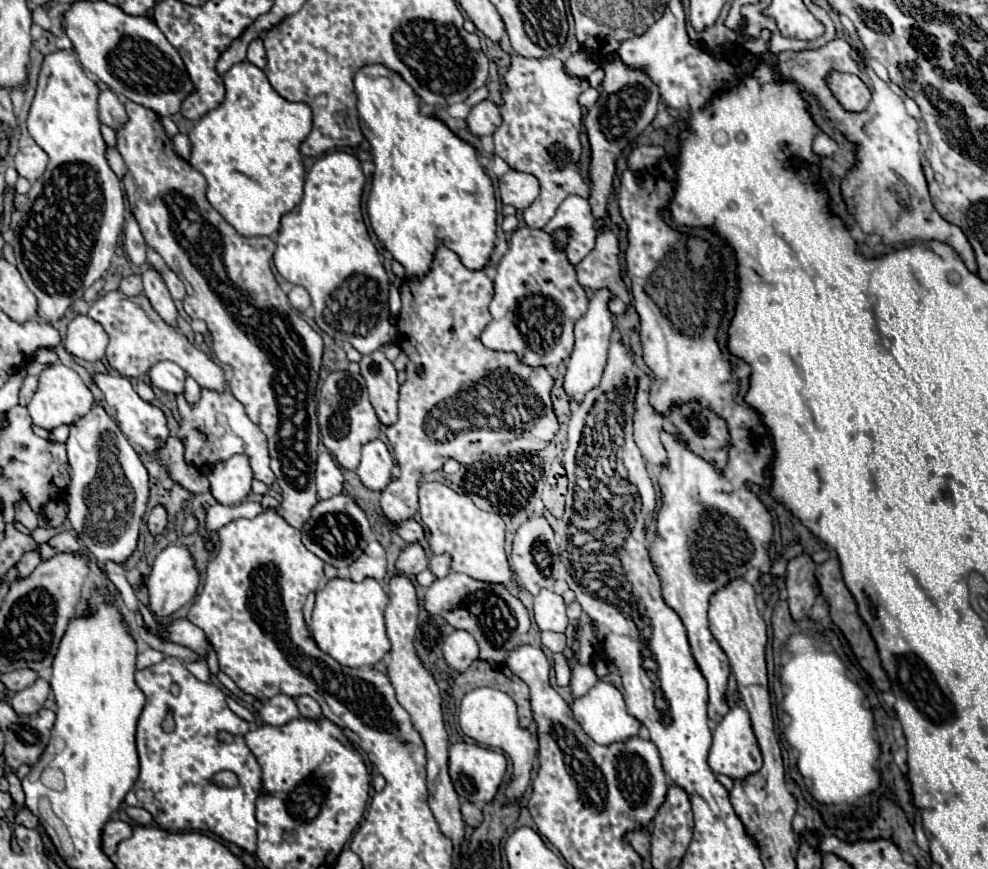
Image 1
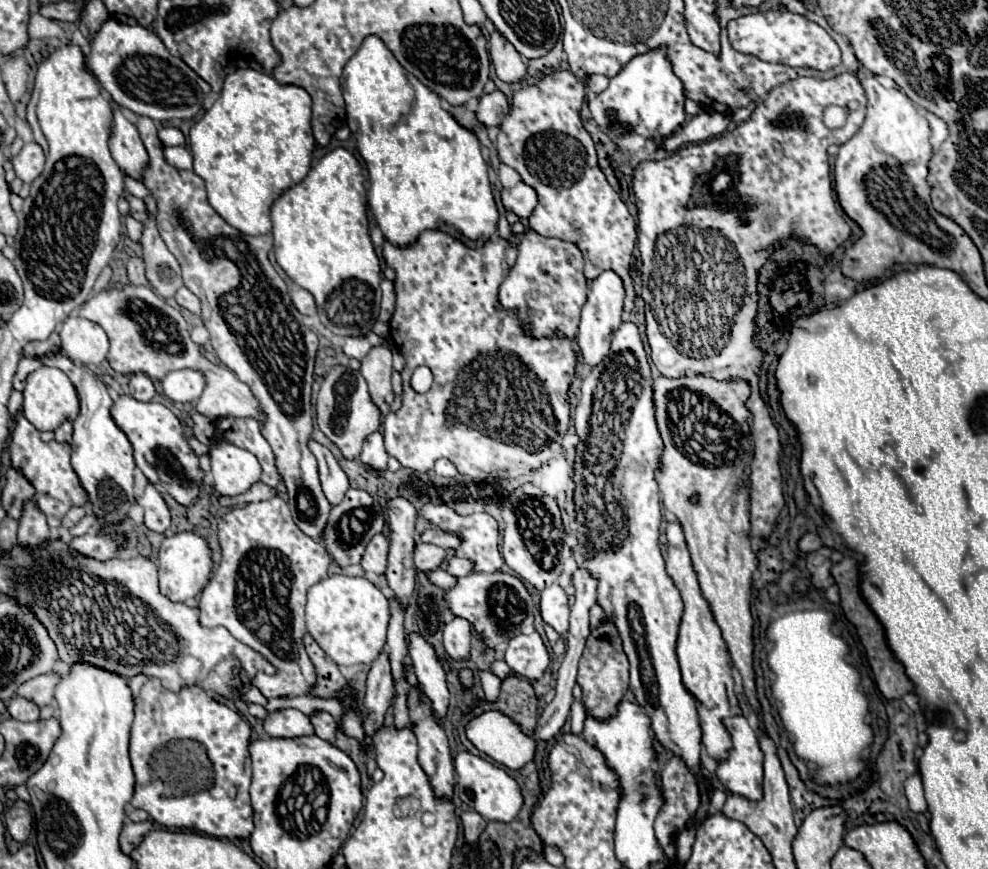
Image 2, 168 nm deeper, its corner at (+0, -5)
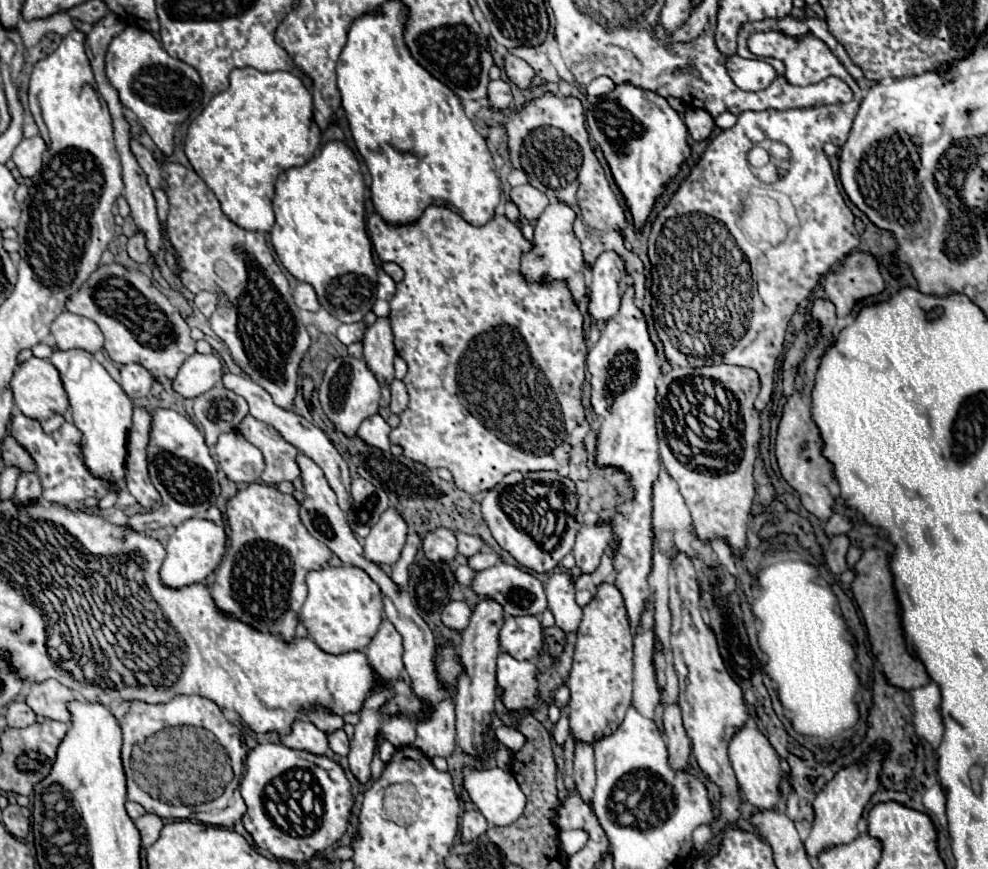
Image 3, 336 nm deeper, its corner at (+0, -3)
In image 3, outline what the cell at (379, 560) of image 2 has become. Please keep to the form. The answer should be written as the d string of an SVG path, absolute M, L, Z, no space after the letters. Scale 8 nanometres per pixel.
M389 506L381 520L371 528L369 536L363 540L365 556L375 564L395 564L399 560L401 548L407 536L407 522L401 514Z

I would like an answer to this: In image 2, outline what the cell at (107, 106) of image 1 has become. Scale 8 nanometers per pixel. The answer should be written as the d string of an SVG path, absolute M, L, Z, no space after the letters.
M113 110L113 124L111 124L111 136L109 136L109 148L111 156L119 164L123 172L133 176L135 180L141 178L141 172L147 164L147 152L139 138L139 132L135 124L131 124L121 110Z

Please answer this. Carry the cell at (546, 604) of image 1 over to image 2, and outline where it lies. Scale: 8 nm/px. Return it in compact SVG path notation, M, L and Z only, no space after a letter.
M553 584L541 592L541 618L545 624L555 628L561 636L569 628L569 606L567 594L559 584Z

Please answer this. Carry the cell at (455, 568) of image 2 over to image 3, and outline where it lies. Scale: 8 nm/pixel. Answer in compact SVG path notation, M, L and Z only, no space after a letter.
M489 548L469 558L469 566L473 570L485 570L485 568L491 568L491 566L495 566L499 562L501 562L501 556L495 550L489 550Z

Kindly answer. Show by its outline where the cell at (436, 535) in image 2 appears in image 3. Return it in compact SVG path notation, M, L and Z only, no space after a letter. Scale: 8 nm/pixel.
M457 532L457 542L459 542L459 554L463 554L467 558L477 554L477 552L481 552L487 546L479 536L463 534L463 532Z

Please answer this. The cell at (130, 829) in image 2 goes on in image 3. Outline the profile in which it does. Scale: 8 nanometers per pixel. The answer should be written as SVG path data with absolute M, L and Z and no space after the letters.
M145 814L145 816L135 820L135 826L139 828L141 842L147 848L147 846L151 846L151 844L155 844L159 840L159 834L161 834L161 828L163 828L163 820L159 816L155 816L155 814Z

